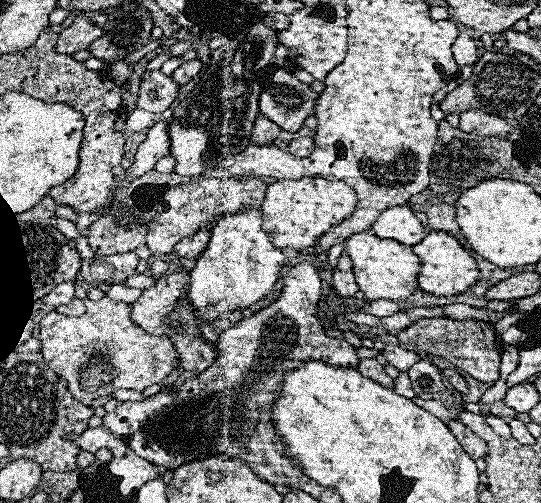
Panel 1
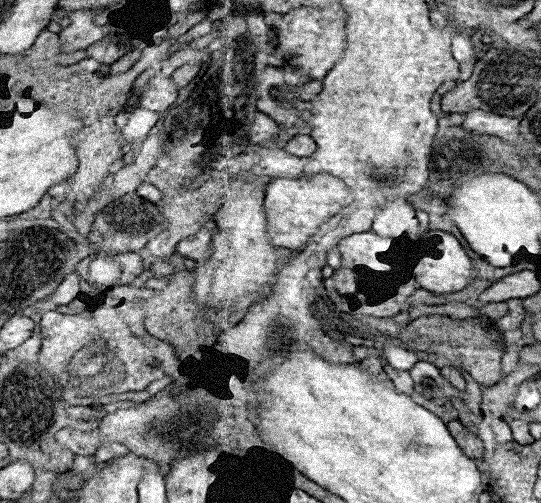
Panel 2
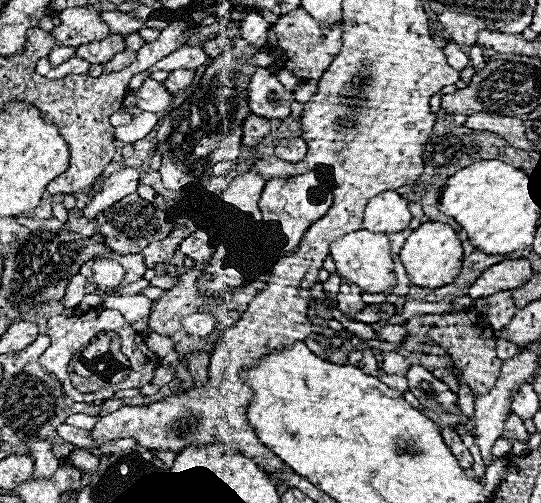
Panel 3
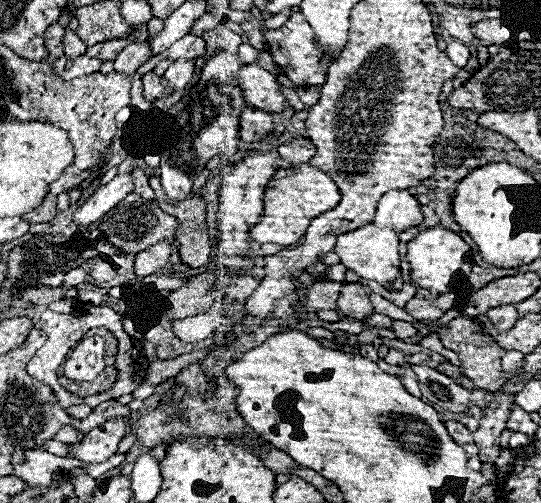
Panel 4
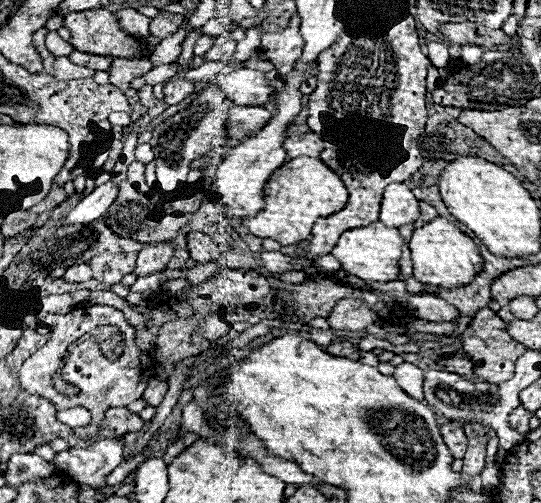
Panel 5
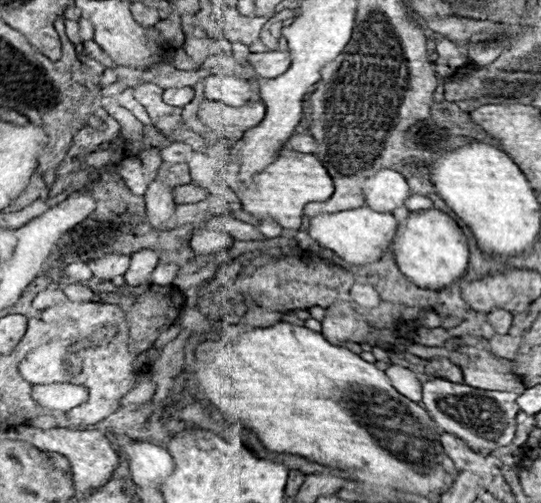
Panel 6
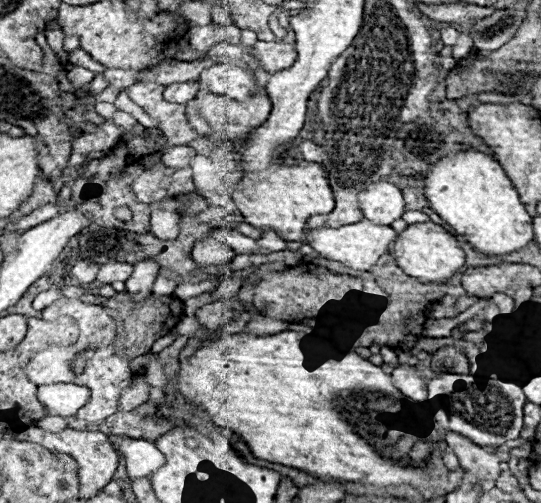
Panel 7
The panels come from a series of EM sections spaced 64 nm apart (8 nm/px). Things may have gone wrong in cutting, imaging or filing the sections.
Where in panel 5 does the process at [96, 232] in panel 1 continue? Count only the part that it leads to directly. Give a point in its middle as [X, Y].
[132, 215]

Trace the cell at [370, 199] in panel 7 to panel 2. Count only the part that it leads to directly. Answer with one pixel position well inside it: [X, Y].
[399, 221]

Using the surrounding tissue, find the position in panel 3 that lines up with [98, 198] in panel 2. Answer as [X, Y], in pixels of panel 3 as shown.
[99, 198]

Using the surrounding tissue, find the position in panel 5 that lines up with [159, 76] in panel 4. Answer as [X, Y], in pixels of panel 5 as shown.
[155, 88]

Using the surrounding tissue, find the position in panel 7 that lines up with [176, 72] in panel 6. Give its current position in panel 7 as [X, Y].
[178, 65]

